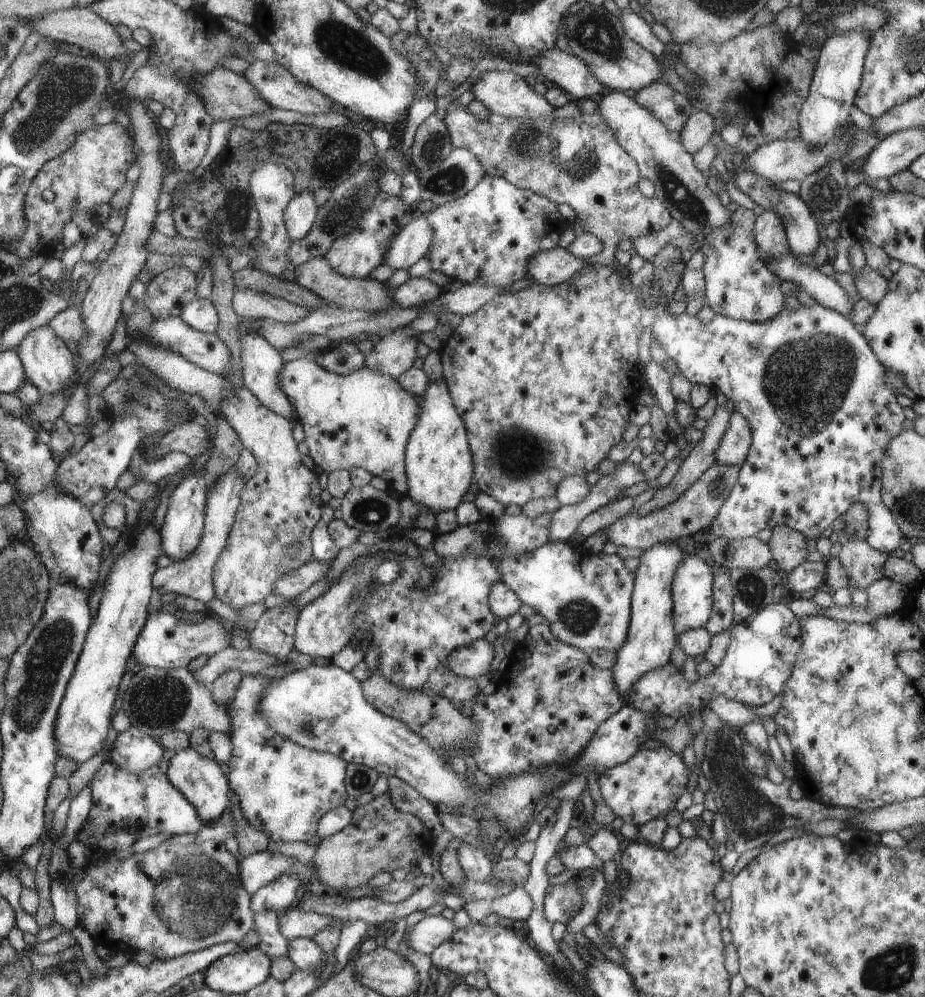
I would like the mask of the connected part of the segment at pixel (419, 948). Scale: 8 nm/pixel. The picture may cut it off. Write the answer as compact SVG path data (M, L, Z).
M443 915L426 916L406 932L411 952L431 955L442 942L446 942L458 928Z

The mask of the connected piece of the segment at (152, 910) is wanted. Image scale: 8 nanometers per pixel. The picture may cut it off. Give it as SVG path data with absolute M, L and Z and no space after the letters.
M208 840L200 845L196 843L180 845L165 841L157 848L151 849L146 853L132 853L131 847L127 850L116 850L116 852L119 855L107 861L100 861L100 852L97 852L97 856L94 857L94 860L86 869L74 871L73 867L70 866L68 872L64 874L64 876L70 875L71 881L77 887L81 926L90 932L97 945L104 945L114 953L123 952L124 954L131 955L133 952L137 952L140 955L141 952L150 952L150 955L154 956L153 960L168 960L168 958L178 958L184 956L184 954L202 951L224 942L240 942L252 928L255 928L254 912L251 910L251 895L243 888L240 877L239 865L243 857L241 855L237 858L232 856L226 850L224 841Z

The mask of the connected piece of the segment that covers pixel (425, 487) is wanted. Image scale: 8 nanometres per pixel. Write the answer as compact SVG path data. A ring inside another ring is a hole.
M444 376L440 380L428 382L426 392L418 397L418 404L418 422L412 428L406 451L408 497L422 506L430 506L434 514L446 510L455 511L462 496L469 492L468 488L474 478L474 460L463 416L456 410Z

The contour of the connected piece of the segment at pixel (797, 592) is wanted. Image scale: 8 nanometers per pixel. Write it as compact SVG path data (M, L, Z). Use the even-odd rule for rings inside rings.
M827 560L800 564L790 573L785 574L785 586L790 594L799 597L803 592L825 586Z

